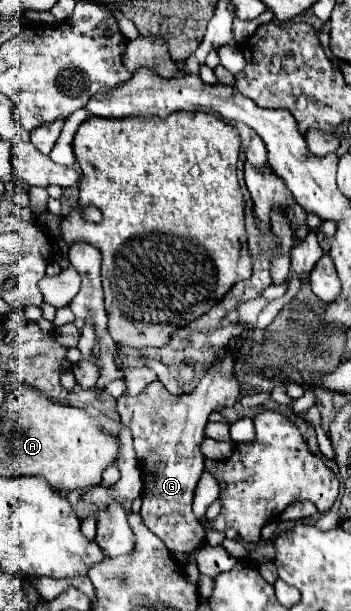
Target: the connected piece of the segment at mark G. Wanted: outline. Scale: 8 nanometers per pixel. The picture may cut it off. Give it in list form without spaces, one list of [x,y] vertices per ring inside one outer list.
[[[227,351],[187,395],[171,395],[159,381],[153,381],[139,395],[117,399],[117,413],[121,423],[131,429],[137,461],[143,469],[143,523],[169,551],[195,551],[205,541],[205,529],[193,515],[191,503],[205,463],[201,441],[205,439],[207,417],[217,407],[233,407],[239,399],[239,381],[233,375],[233,365],[235,355]]]

